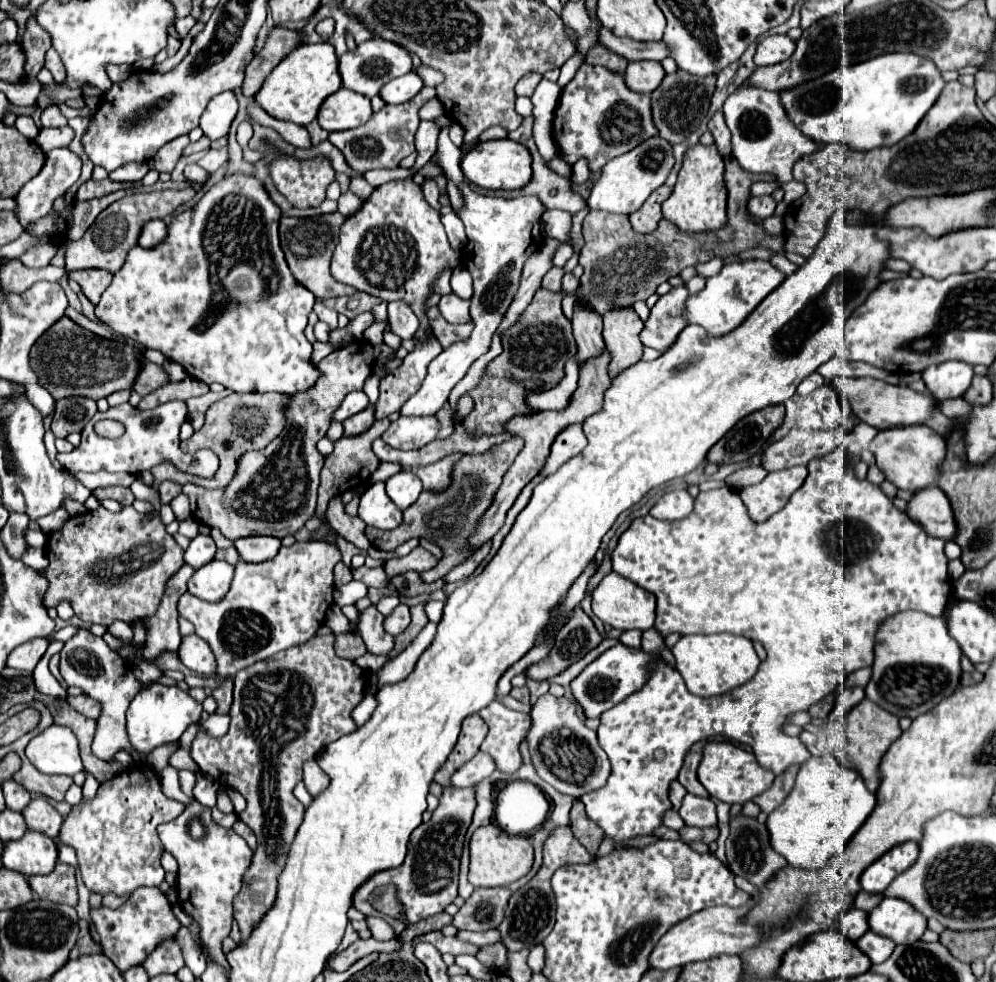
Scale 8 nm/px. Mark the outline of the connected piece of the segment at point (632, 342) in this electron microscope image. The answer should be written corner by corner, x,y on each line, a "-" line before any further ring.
622,308
618,312
608,312
604,316
604,342
610,348
610,378
618,376
622,370
640,362
642,342
640,332
644,322
638,318
634,308

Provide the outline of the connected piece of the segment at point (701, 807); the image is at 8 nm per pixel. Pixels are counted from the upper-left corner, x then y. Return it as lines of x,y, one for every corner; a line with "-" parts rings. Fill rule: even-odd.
694,794
684,796
680,816
688,826
708,828
708,826
718,824
714,802
710,798
700,798
700,796
694,796

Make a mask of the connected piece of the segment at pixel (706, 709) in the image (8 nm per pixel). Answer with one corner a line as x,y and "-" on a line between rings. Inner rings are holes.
842,446
834,448
830,454
824,454
824,456
818,456
814,460
810,460
808,464
808,478
806,482
802,484
802,488
798,492
792,494
792,498
788,500
788,504
778,510
774,516
770,516
766,522
758,524
754,522
750,516
748,516
748,510
746,506
742,504
742,498
736,490
728,488
728,486
722,486
722,488
716,488
716,490
710,490
710,492
700,492
694,500
694,510
682,518
682,520
676,520
676,522
668,522
668,520
656,520
652,516
642,516
642,518
636,518
632,520
632,524
628,526
628,530
620,536
618,540
618,546
614,548
614,572
618,572
620,576
632,580
634,584
638,584
640,588
648,590
650,594
656,596
656,622
654,622
654,628
658,630
658,634
672,634
672,632
678,632
678,634
717,634
717,633
731,633
738,636
744,636
750,640
756,640
760,642
766,652
768,652
768,658
760,664
756,676
740,686
738,690
732,690
728,694
722,694
722,696
714,696
714,698
700,698
700,696
694,696
686,690
684,686
684,680
680,676
678,670
656,670
650,678
648,678
648,684
644,684
644,688
640,692
634,692
630,694
626,700
622,700
620,704
616,704
614,708
606,710
602,716
600,716
600,726
598,726
598,740
600,740
600,746
602,750
608,754
610,762
612,762
612,774
606,782
604,788
600,788
598,792
590,792
586,796
582,796
580,800
584,802
586,806
586,814
590,820
594,820
604,832
608,838
614,838
616,844
628,840
628,838
634,838
634,836
640,836
640,834
652,834
660,824
662,824
662,816
666,810
672,808
670,800
668,800
668,788
670,788
670,782
678,778
678,772
682,768
682,762
684,762
684,756
686,752
690,750
690,746
698,740
704,740
704,738
710,738
710,736
728,736
740,744
750,744
754,748
754,755
758,758
758,762
772,770
776,776
784,774
790,766
802,766
808,758
810,758
810,752
806,750
806,746
798,740
798,738
790,738
790,736
784,734
784,726
790,722
788,718
796,712
802,712
802,710
808,710
812,704
818,704
824,696
828,696
830,692
834,692
834,688
838,688
838,684
844,684
846,678
860,670
860,668
866,668
866,666
872,666
872,658
874,658
874,632
878,628
878,624
882,620
886,620
888,616
896,614
896,612
904,612
904,610
918,610
918,612
926,612
930,616
942,616
946,606
948,606
948,600
950,600
950,594
952,594
952,584
950,584
950,576
946,572
946,566
948,566
948,558
944,556
944,540
942,538
932,538
928,536
922,526
914,524
906,512
900,512
892,500
880,490
880,486
876,484
870,484
868,480
856,480
854,478
854,472
852,472
852,466
848,462
848,456
844,452
-
724,560
726,564
730,564
730,568
738,568
738,572
742,572
742,590
722,590
722,568
724,568
-
836,560
844,560
844,564
840,566
-
656,752
662,752
664,758
656,758

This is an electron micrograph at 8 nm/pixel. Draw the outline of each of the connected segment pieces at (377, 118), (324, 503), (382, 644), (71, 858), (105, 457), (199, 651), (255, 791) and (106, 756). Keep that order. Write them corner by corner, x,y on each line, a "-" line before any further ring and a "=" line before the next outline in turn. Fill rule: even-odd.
424,86
422,92
418,92
412,100
398,104
398,106
386,104
380,112
372,114
366,124
352,128
352,130
332,132
328,140
344,154
348,166
352,170
356,170
358,174
366,174
372,168
396,168
402,158
406,158
408,154
414,152
414,134
420,124
418,110
424,102
428,102
434,96
436,96
434,88
=
376,420
370,430
362,432
362,434
358,434
358,436
342,436
342,438
336,442
334,452
326,458
326,464
324,464
324,468
322,468
322,472
320,472
320,488
318,488
316,518
322,520
322,528
318,528
318,530
312,534
310,540
324,540
324,542
334,544
332,536
334,536
336,532
334,532
334,530
328,526
328,522
326,522
326,508
328,508
328,502
330,502
334,496
340,496
342,492
360,486
364,480
366,480
366,482
370,480
372,472
374,472
374,470
378,468
378,464
380,464
380,460
378,460
378,458
374,456
374,452
372,452
372,440
378,438
378,436
382,436
388,426
390,426
388,420
=
370,606
360,614
360,624
358,624
358,634
362,636
366,650
376,656
378,654
386,656
394,648
394,638
386,634
386,630
382,628
382,620
384,616
376,610
376,606
=
56,838
56,846
58,846
58,860
60,860
60,862
66,862
66,864
70,864
70,866
76,866
76,864
78,864
72,846
62,844
58,838
=
166,402
160,404
154,410
138,410
130,404
120,404
110,408
104,414
96,414
90,424
82,430
82,442
78,448
74,448
70,454
58,454
58,462
68,472
128,472
128,474
140,474
144,470
150,470
156,464
168,462
176,466
178,470
186,474
194,474
200,478
210,478
218,470
218,456
212,450
198,450
196,454
186,454
180,450
178,432
180,426
186,422
188,408
184,402
-
102,418
116,420
124,426
124,434
120,438
100,438
94,430
94,424
=
196,634
182,636
178,658
186,668
198,674
214,674
214,654
210,652
210,646
=
334,634
328,636
314,636
304,644
294,648
282,650
262,662
256,662
234,678
234,702
230,708
230,730
222,738
214,738
204,734
200,726
196,738
190,744
190,756
198,764
198,768
214,778
214,768
218,772
216,780
238,790
246,798
246,808
240,812
240,820
248,824
256,838
258,848
254,852
252,864
242,878
242,890
234,898
234,918
240,924
242,940
246,940
246,932
250,932
250,924
274,904
274,892
278,882
278,872
282,872
282,864
286,864
286,852
298,832
298,824
302,824
302,810
304,806
294,798
292,790
302,780
302,762
314,758
326,744
338,740
344,734
356,730
350,712
360,704
364,698
368,672
352,664
350,660
342,660
334,652
=
82,628
60,650
60,674
68,686
80,686
84,690
84,694
92,696
94,700
98,700
102,704
100,718
96,720
96,736
92,742
94,756
108,762
114,758
116,752
124,750
132,756
134,762
144,764
144,756
130,744
128,734
126,734
124,714
130,706
130,700
138,694
138,690
142,686
134,678
132,668
124,666
122,658
112,648
108,648
108,644
102,638
90,634
88,630

